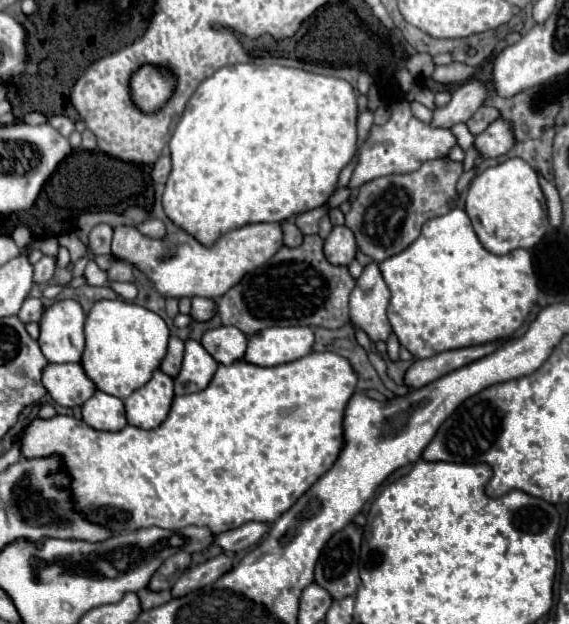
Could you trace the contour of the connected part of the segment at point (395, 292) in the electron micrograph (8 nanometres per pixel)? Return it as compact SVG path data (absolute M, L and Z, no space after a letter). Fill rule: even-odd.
M453 208L445 216L427 220L419 238L407 250L381 262L379 268L391 290L391 302L387 310L391 328L397 334L401 346L405 346L415 358L429 358L445 350L507 338L525 322L539 296L531 254L523 248L513 250L505 256L487 252L481 246L463 208Z

